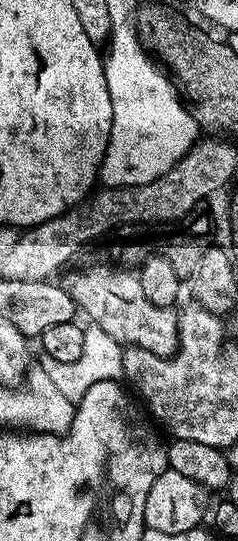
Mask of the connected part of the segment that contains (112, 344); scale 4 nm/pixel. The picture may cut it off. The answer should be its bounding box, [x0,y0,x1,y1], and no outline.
[26,323,124,434]

